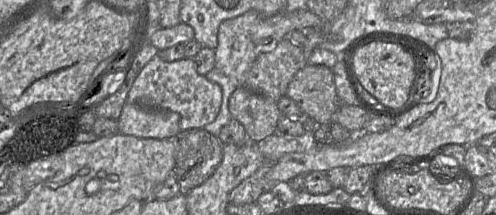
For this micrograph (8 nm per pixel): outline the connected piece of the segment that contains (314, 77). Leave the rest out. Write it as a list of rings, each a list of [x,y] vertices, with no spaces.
[[[307,64],[290,81],[286,96],[320,124],[330,124],[340,106],[332,69]]]

